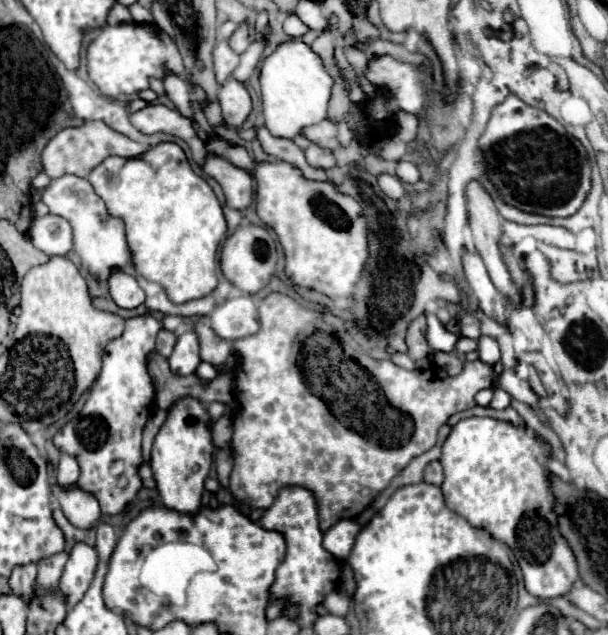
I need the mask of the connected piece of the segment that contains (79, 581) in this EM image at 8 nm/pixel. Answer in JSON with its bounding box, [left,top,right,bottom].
[60,542,98,604]

